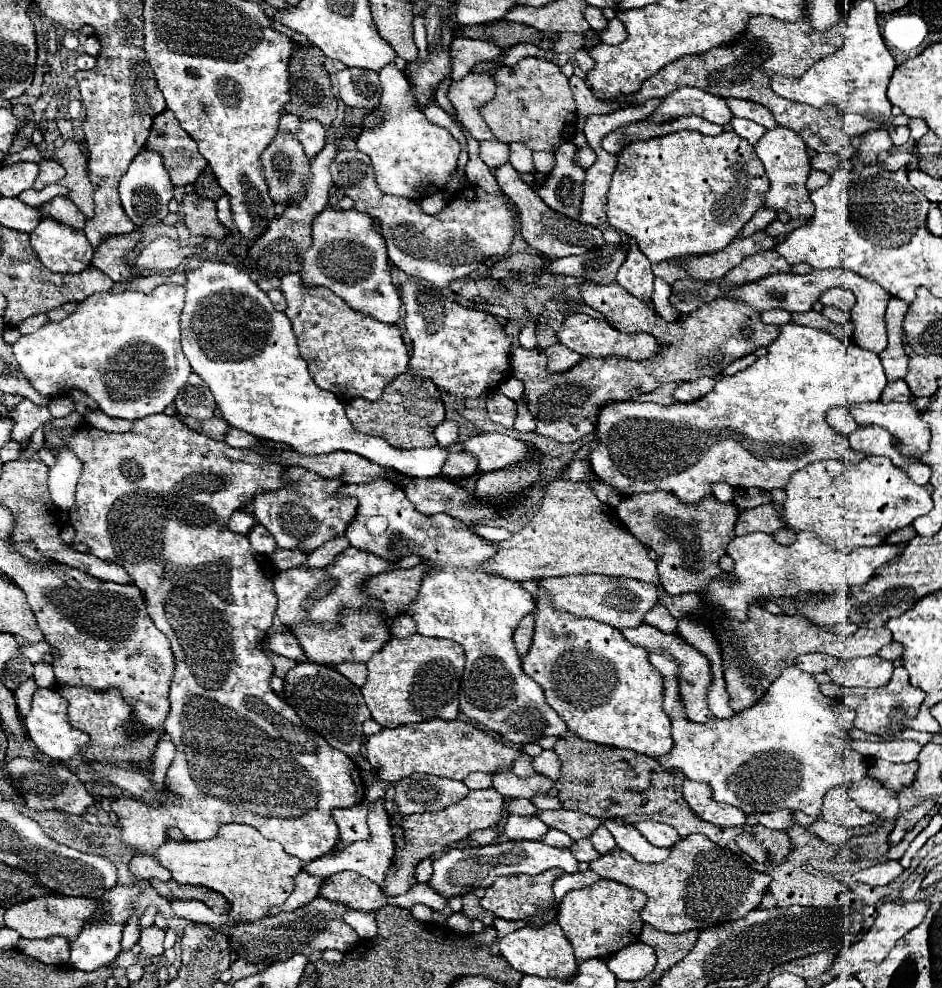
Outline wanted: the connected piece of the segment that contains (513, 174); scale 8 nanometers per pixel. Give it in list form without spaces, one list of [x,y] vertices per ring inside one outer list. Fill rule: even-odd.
[[[506,163],[502,167],[496,169],[496,181],[500,185],[500,189],[516,203],[516,207],[520,209],[520,223],[522,223],[522,237],[528,241],[528,245],[532,245],[534,249],[538,249],[542,255],[548,255],[550,259],[558,259],[558,257],[570,257],[570,255],[580,255],[584,253],[584,249],[596,249],[600,245],[604,245],[604,235],[598,227],[594,225],[586,225],[580,221],[574,221],[570,217],[564,217],[560,213],[554,213],[536,193],[530,185],[526,185],[518,171]]]

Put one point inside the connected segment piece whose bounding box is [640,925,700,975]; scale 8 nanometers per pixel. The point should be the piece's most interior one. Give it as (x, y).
(667, 946)

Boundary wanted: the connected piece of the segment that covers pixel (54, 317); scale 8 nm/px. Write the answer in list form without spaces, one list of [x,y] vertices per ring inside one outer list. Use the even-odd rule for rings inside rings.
[[[66,303],[66,305],[50,311],[48,317],[50,317],[50,321],[62,321],[62,319],[70,317],[70,315],[76,311],[76,307],[78,307],[78,303]]]

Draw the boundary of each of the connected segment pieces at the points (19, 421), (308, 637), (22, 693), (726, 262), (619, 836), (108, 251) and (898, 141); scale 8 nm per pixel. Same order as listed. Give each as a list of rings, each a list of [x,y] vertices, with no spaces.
[[[24,399],[20,405],[16,405],[10,411],[10,417],[16,421],[16,425],[12,429],[12,441],[20,443],[24,449],[30,445],[32,433],[38,427],[50,423],[50,419],[54,419],[46,407],[38,407],[28,399]]]
[[[342,609],[336,629],[320,629],[316,625],[300,623],[290,627],[290,631],[298,637],[300,647],[308,661],[322,665],[340,665],[340,663],[366,663],[376,651],[380,651],[390,635],[386,617],[376,609]]]
[[[30,677],[30,681],[24,681],[24,683],[14,691],[14,695],[16,695],[16,705],[18,705],[18,711],[20,711],[22,717],[28,715],[28,709],[30,709],[30,703],[32,703],[32,695],[34,695],[36,689],[38,689],[38,685],[36,685],[34,677]]]
[[[756,231],[748,237],[742,239],[734,239],[728,249],[722,249],[718,253],[712,255],[700,255],[694,257],[690,261],[680,261],[680,267],[694,279],[700,281],[716,281],[720,277],[724,277],[730,269],[734,269],[736,265],[742,263],[742,259],[746,259],[748,255],[754,255],[758,251],[770,251],[776,247],[776,239],[770,237],[764,231]]]
[[[612,819],[604,821],[604,825],[614,835],[618,847],[622,851],[630,853],[634,859],[638,859],[642,863],[660,863],[660,861],[664,861],[664,859],[670,857],[670,851],[672,849],[658,849],[656,845],[648,843],[632,825],[616,823]]]
[[[130,233],[130,235],[114,235],[114,237],[104,237],[104,241],[100,241],[100,245],[94,249],[94,257],[92,257],[92,265],[100,271],[104,271],[108,277],[112,277],[114,281],[126,281],[132,279],[134,269],[124,265],[122,259],[126,255],[126,251],[130,251],[138,241],[140,241],[140,233]]]
[[[896,127],[896,129],[892,129],[890,135],[892,135],[892,141],[896,147],[902,147],[910,141],[910,129],[908,127]]]

